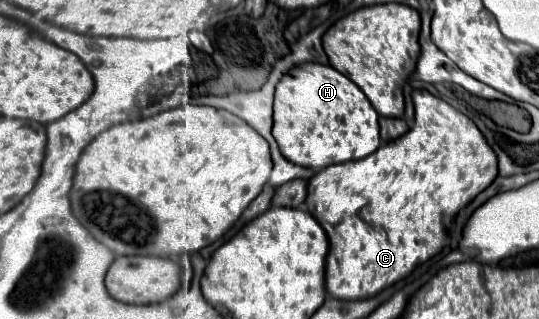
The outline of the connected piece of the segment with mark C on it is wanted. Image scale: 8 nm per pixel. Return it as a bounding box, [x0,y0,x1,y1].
[304,89,498,299]

